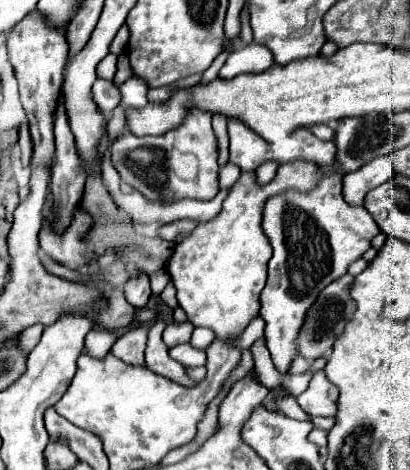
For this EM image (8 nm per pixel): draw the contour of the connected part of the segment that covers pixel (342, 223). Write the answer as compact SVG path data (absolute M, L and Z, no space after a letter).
M342 176L324 178L308 194L286 192L274 196L264 206L262 228L270 238L274 256L268 264L268 284L260 294L260 316L266 322L264 336L272 362L278 372L286 374L296 356L296 336L306 310L316 296L334 280L348 272L348 266L362 258L370 240L380 232L374 218L362 206L350 206L342 198Z

